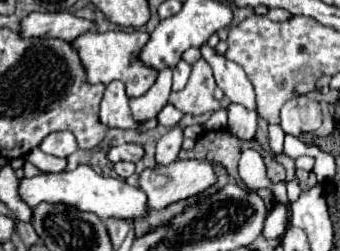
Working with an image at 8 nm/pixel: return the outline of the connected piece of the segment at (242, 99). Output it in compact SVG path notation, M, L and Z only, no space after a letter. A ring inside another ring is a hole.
M209 47L209 53L203 53L203 59L213 67L215 81L223 89L225 97L231 103L243 105L245 109L255 109L253 85L239 65L235 65L233 61L227 61L225 57L217 55L211 47Z

